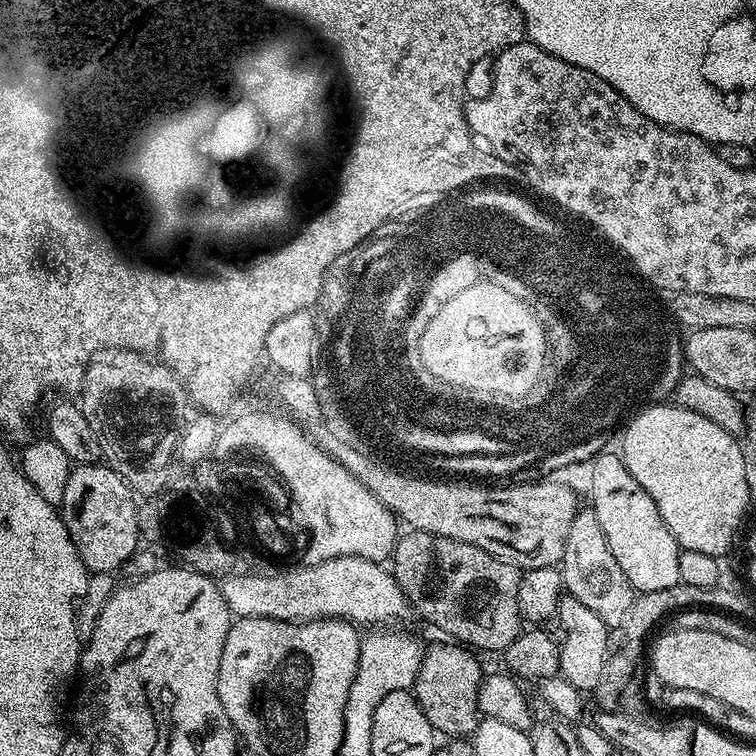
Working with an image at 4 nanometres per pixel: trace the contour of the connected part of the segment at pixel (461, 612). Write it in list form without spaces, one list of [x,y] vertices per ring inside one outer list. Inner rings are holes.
[[[413,530],[405,533],[392,551],[390,571],[415,615],[417,612],[426,623],[445,632],[445,637],[469,649],[500,654],[510,647],[522,631],[518,606],[521,569],[454,538]]]

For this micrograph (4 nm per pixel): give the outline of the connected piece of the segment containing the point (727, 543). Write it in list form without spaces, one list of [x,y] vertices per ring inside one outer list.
[[[668,402],[652,404],[639,418],[632,423],[630,430],[626,430],[626,442],[622,446],[624,465],[634,478],[638,478],[638,486],[654,498],[658,514],[662,514],[670,534],[674,534],[681,549],[698,550],[701,554],[724,558],[736,536],[736,527],[748,508],[748,464],[740,449],[741,441],[722,430],[722,426],[714,426],[710,418],[702,418],[702,414],[694,414]]]

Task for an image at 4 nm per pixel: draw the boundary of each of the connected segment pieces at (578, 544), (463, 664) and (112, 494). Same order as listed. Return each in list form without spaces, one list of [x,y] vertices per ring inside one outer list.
[[[590,506],[581,507],[574,522],[570,522],[562,571],[565,593],[578,598],[582,606],[594,610],[594,614],[598,614],[598,618],[602,618],[606,625],[620,625],[624,613],[628,611],[628,605],[637,598],[636,589],[628,581],[626,574],[622,574],[622,566],[618,566],[614,554],[610,554],[610,542],[606,542],[606,534],[602,534],[602,526],[598,526],[598,518]]]
[[[456,642],[444,643],[448,644],[436,644],[421,655],[414,695],[422,706],[422,714],[426,714],[430,726],[441,737],[468,738],[475,733],[482,719],[478,711],[482,671],[475,651]]]
[[[76,464],[71,469],[58,511],[89,573],[112,572],[122,567],[142,544],[137,503],[131,486],[107,464]]]

